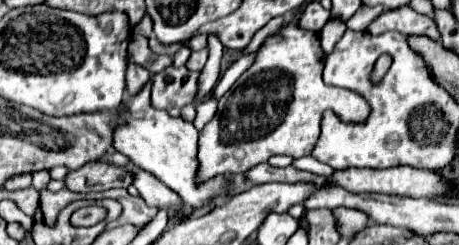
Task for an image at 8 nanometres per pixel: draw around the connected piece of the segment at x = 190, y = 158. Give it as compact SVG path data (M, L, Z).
M150 85L126 101L128 125L122 125L114 133L116 151L128 155L136 167L150 171L162 183L166 183L172 191L176 191L186 205L192 209L202 207L214 199L226 199L230 191L230 175L216 175L204 183L198 183L198 131L192 123L184 119L174 119L166 111L158 111L150 105Z

